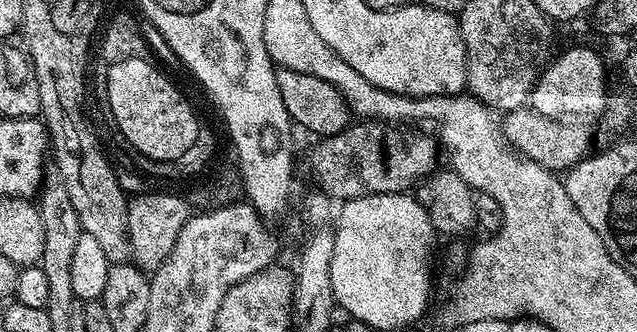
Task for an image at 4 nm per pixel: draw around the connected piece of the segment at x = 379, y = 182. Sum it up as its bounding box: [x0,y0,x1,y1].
[310,120,440,202]

